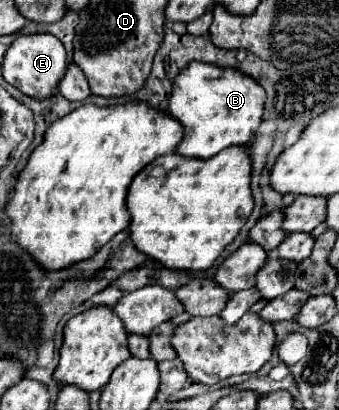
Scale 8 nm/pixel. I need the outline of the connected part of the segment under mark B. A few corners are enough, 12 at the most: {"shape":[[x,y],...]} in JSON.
{"shape":[[202,62],[174,78],[164,110],[174,152],[206,160],[248,144],[264,88]]}

